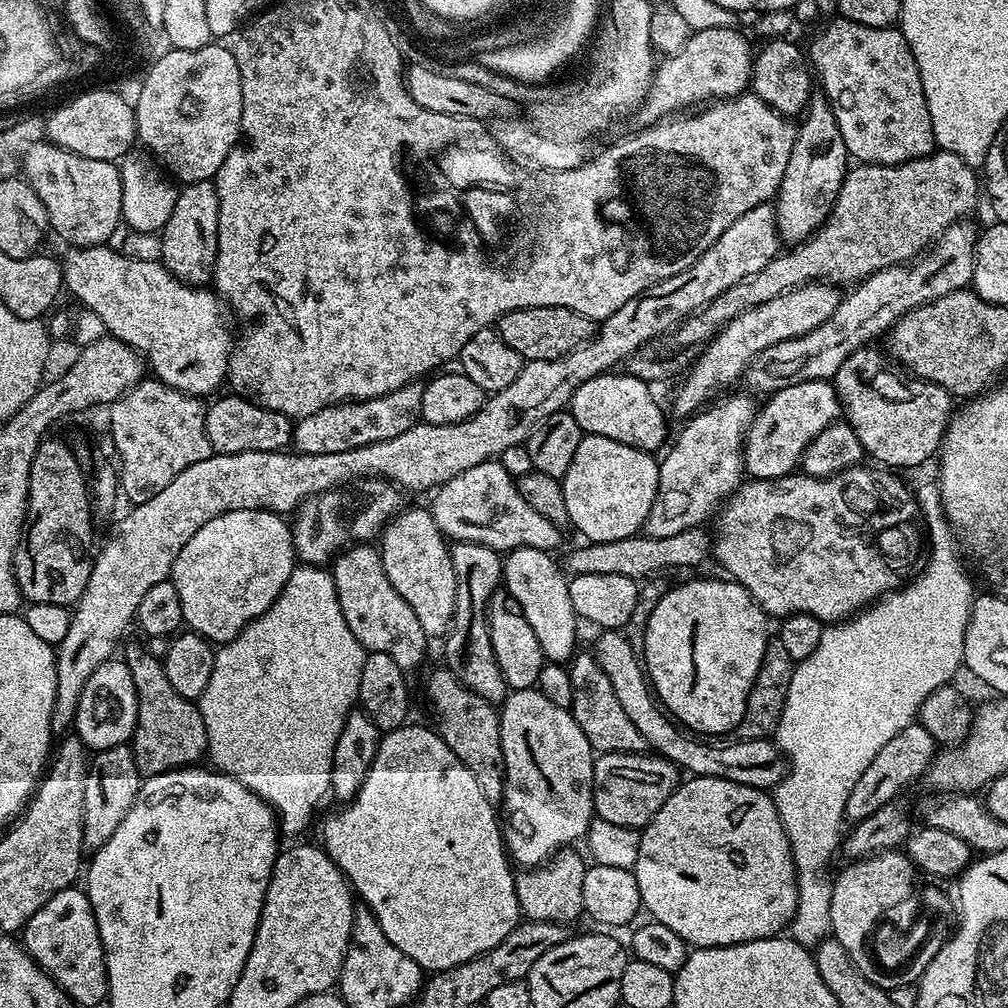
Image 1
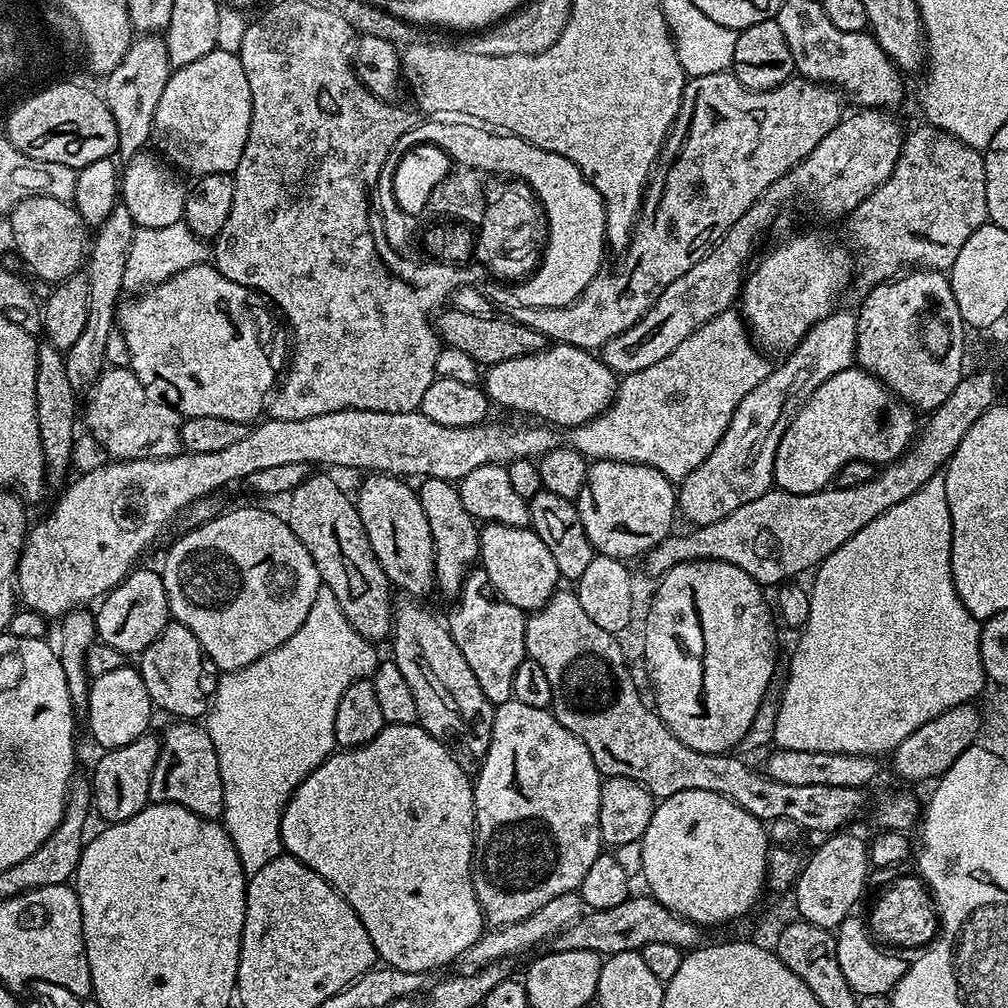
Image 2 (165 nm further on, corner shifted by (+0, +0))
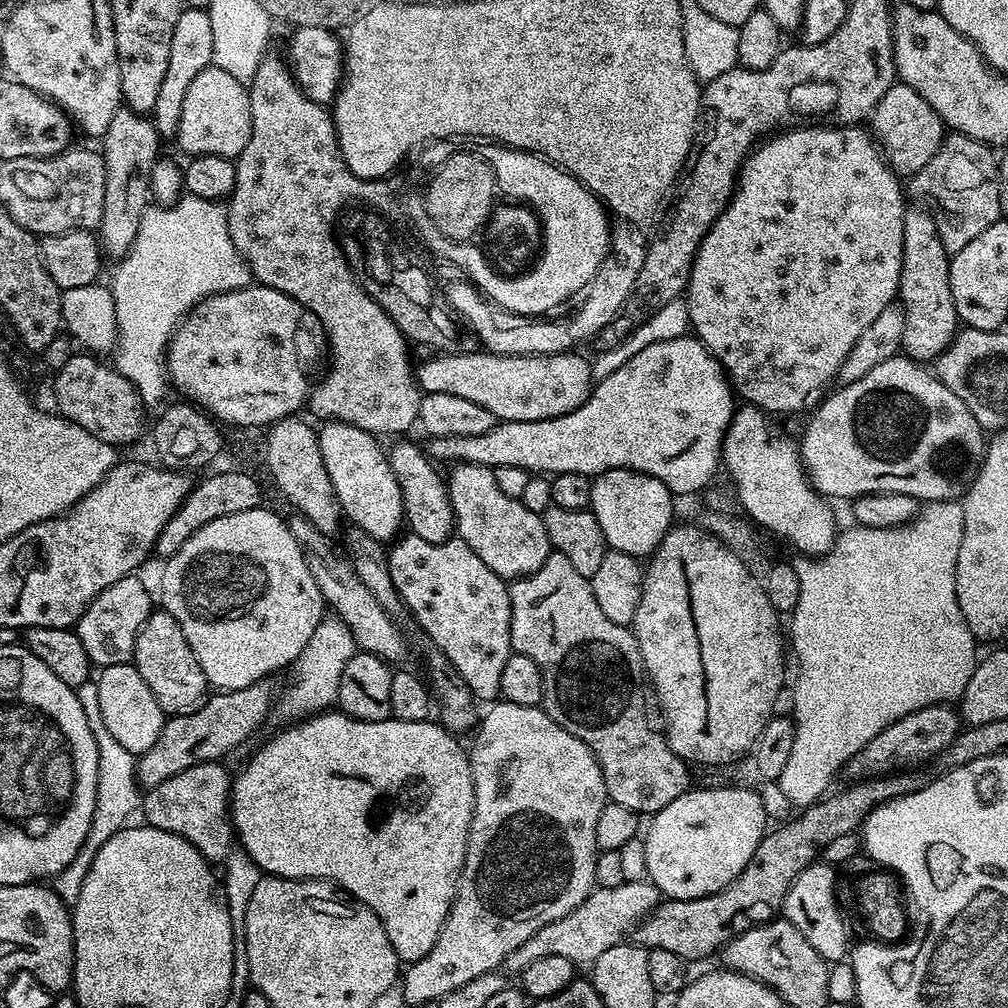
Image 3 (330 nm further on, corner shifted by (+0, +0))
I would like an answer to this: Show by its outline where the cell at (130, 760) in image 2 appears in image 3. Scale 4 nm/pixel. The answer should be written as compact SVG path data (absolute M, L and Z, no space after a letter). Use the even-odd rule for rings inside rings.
M271 679L259 680L242 690L234 690L233 692L217 691L215 694L209 695L204 702L204 706L194 710L194 714L182 714L181 716L165 719L164 729L158 738L158 742L137 759L135 779L138 781L139 787L147 790L158 786L162 782L166 782L166 778L170 778L174 774L182 774L182 770L190 770L190 766L195 764L210 762L211 760L223 761L225 759L223 756L227 752L232 752L239 744L246 743L263 726L264 719L267 718L272 704L274 708L272 683Z

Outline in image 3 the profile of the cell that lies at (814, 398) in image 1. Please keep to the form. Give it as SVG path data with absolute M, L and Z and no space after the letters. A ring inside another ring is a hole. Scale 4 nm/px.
M897 354L886 362L878 362L878 366L874 366L874 370L870 370L870 374L858 378L858 382L844 384L840 386L840 389L833 396L825 395L819 401L821 404L817 406L816 413L809 418L808 425L804 428L804 437L799 437L798 447L800 460L804 464L805 472L808 473L808 479L812 481L813 488L821 496L831 498L833 501L845 500L845 502L851 502L857 496L878 494L879 492L910 494L918 502L931 502L934 500L959 501L963 497L968 487L974 482L974 478L979 474L980 464L984 461L986 432L985 429L980 427L980 423L976 421L974 414L970 414L966 402L962 402L962 398L958 398L958 394L954 394L954 390L947 388L929 369L927 372L924 368L927 367L923 363L917 362L903 354Z

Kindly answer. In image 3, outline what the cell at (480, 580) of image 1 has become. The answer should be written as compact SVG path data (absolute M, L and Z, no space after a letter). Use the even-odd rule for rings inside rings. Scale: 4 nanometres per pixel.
M410 438L397 439L393 443L397 444L387 449L390 470L394 470L394 478L398 478L398 490L402 490L405 525L410 529L411 535L426 538L426 542L437 544L443 540L451 540L456 530L456 519L445 477L442 472L440 476L436 469L439 467L427 451L408 439Z

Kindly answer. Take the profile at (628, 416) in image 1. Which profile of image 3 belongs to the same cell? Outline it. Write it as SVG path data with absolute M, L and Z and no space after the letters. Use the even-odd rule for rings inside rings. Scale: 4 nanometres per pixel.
M487 350L468 351L435 354L423 361L415 369L416 383L420 385L421 393L458 394L458 398L466 398L477 406L486 406L486 410L490 410L490 414L500 422L534 422L565 416L582 406L582 402L586 402L592 394L594 379L589 357L575 356L575 351L556 352L553 356L498 356Z

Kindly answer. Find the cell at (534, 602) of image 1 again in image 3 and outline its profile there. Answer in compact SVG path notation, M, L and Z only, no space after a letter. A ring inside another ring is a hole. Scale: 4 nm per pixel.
M461 463L453 468L456 469L452 473L447 473L446 483L456 519L455 535L464 540L466 546L470 546L470 550L474 550L474 554L478 554L478 558L482 558L482 562L486 562L486 566L490 566L490 570L494 570L494 574L498 574L505 582L531 576L538 570L538 566L542 566L542 562L546 562L549 552L553 551L550 538L546 534L543 515L534 510L526 510L520 499L515 500L502 494L493 469L484 468L481 464Z

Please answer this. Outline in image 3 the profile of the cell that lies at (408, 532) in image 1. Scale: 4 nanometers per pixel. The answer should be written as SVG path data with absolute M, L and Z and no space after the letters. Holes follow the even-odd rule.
M340 420L321 423L318 435L322 462L326 462L330 482L334 482L334 494L338 494L340 510L347 523L366 530L373 538L395 541L405 527L404 503L402 490L398 490L398 478L394 478L394 470L390 470L385 445L380 445L383 443L372 433Z

